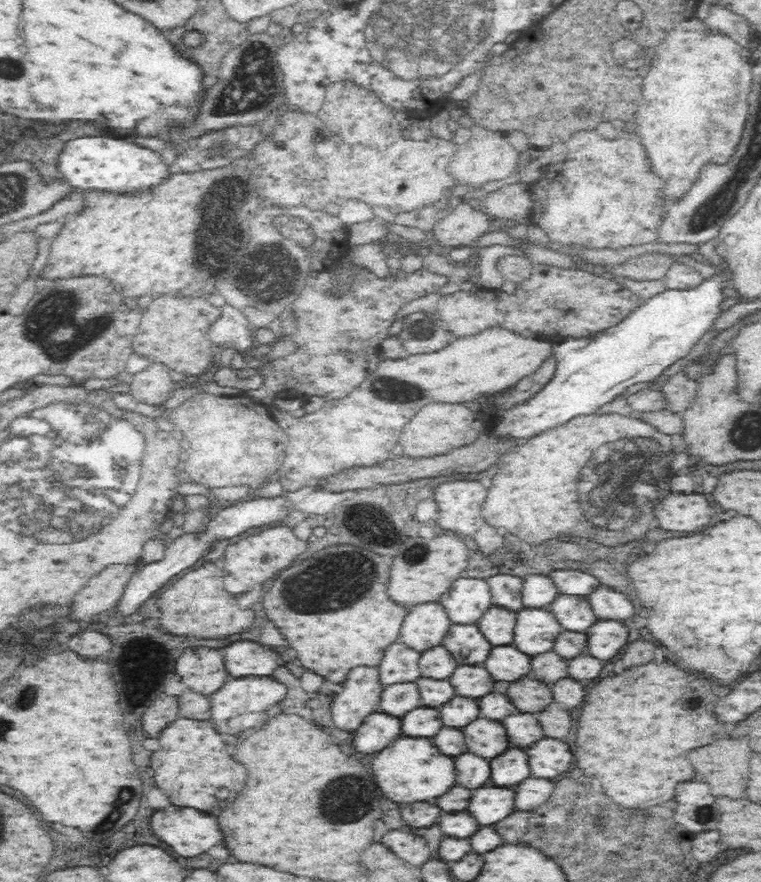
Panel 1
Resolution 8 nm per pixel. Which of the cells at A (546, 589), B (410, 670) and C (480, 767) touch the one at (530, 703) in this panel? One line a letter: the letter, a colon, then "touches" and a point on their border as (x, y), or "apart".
A: apart
B: apart
C: apart

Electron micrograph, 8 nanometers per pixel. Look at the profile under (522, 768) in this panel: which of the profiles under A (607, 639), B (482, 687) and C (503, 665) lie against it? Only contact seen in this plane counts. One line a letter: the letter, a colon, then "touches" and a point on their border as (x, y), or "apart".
A: apart
B: apart
C: apart

